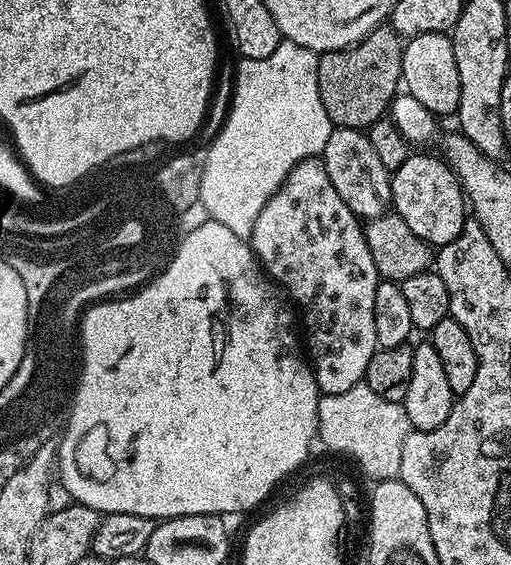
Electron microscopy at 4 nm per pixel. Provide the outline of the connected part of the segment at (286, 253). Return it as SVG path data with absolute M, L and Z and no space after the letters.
M309 159L300 161L292 168L288 178L284 180L282 188L269 199L266 207L262 207L262 211L258 215L258 223L254 223L250 244L252 252L256 254L256 260L260 262L269 278L289 298L292 296L304 308L304 325L308 328L308 345L306 341L306 349L310 354L312 372L316 374L316 385L320 388L321 394L338 395L338 391L350 391L350 387L361 384L366 375L366 367L370 367L370 359L376 354L378 348L376 336L374 335L374 291L380 286L382 278L374 267L374 258L370 255L370 247L366 247L364 225L361 218L352 213L350 207L346 207L346 203L342 203L342 195L338 195L338 191L334 191L334 183L330 183L330 175L326 175L326 167L323 160Z

